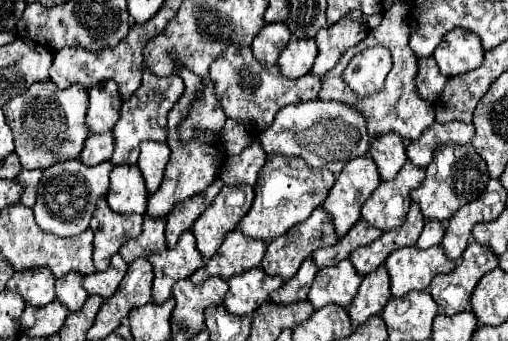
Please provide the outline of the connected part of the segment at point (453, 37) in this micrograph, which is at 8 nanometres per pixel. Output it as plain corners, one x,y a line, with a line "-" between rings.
458,27
444,35
442,43
436,47
432,57
436,59
442,75
452,77
480,67
484,49
480,45
478,35

